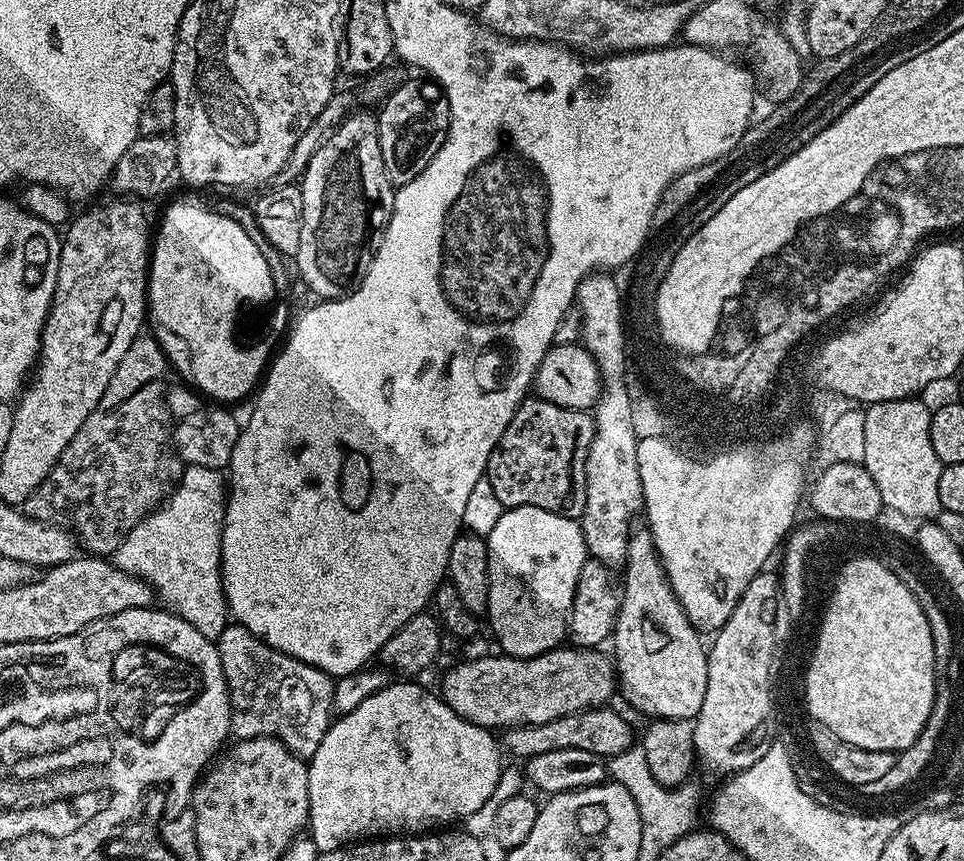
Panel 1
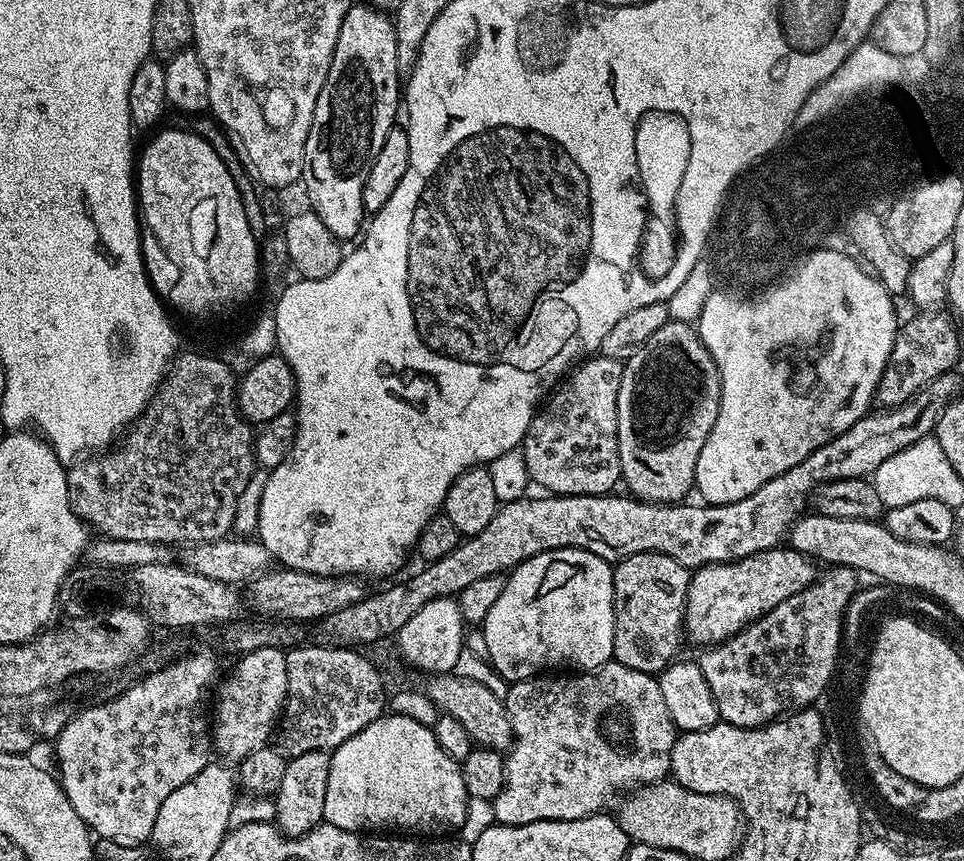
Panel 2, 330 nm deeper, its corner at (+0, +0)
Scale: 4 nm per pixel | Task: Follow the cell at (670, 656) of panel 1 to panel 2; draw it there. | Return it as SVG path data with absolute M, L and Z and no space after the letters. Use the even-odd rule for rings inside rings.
M669 320L662 330L643 344L642 347L628 360L623 361L624 373L622 374L622 386L618 390L618 458L620 459L620 475L622 484L635 499L643 500L646 504L679 504L685 499L689 491L693 491L696 483L696 463L698 454L702 454L702 446L706 446L706 438L710 430L714 430L714 418L718 418L718 406L720 405L720 367L714 362L710 350L702 342L699 331L691 323L683 324L677 320Z

